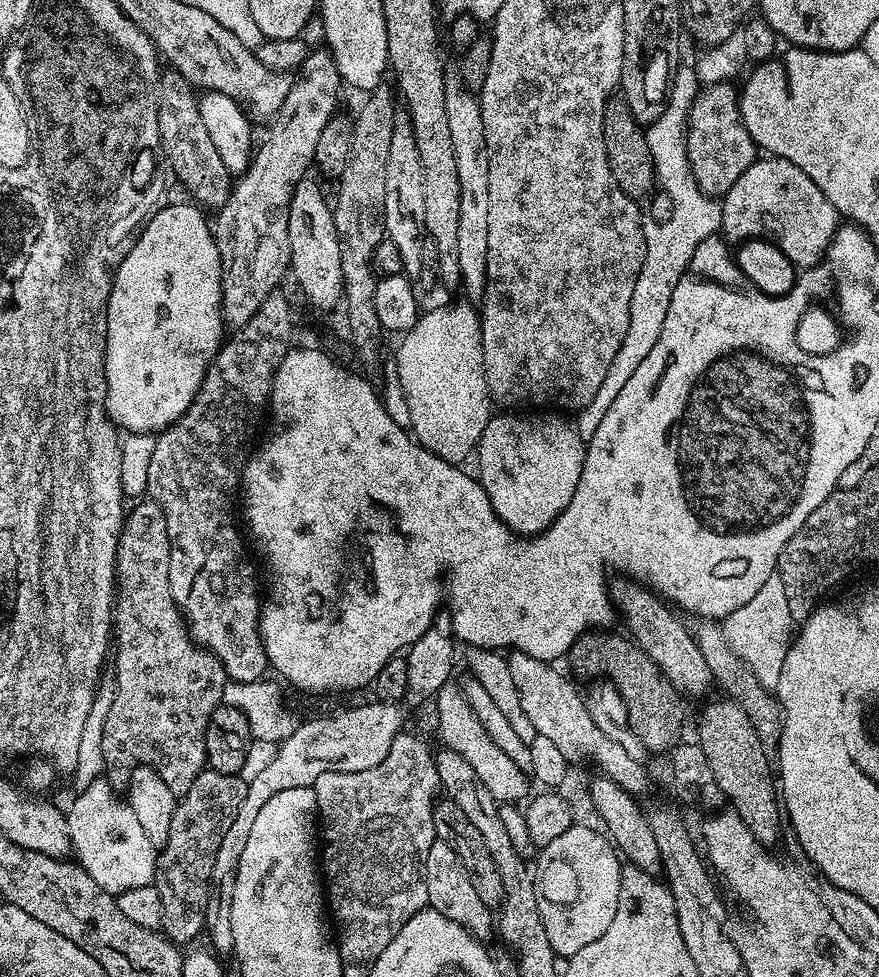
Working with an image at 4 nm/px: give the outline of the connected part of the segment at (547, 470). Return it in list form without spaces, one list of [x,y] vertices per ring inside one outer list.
[[[493,415],[489,419],[486,430],[480,436],[480,443],[478,445],[478,457],[480,456],[480,473],[478,473],[478,479],[483,484],[484,489],[490,502],[492,503],[492,511],[508,526],[513,524],[522,532],[522,534],[535,534],[539,531],[543,531],[549,524],[555,520],[556,515],[568,507],[570,498],[574,494],[574,490],[578,486],[580,481],[580,475],[582,474],[582,466],[584,465],[584,449],[586,447],[585,441],[580,440],[580,436],[567,424],[564,420],[559,420],[556,416],[496,416]]]

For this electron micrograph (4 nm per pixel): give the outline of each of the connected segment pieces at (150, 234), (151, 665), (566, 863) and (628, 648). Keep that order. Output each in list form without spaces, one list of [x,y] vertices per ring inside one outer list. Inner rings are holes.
[[[195,203],[192,204],[172,204],[169,208],[162,209],[163,207],[161,207],[159,210],[153,211],[150,219],[143,225],[142,231],[135,237],[134,243],[127,249],[124,261],[116,270],[116,275],[112,277],[112,293],[108,299],[108,313],[106,314],[108,333],[104,351],[104,373],[108,387],[108,416],[113,424],[128,434],[159,434],[168,429],[171,424],[176,423],[177,420],[182,419],[188,412],[189,406],[196,403],[196,395],[200,392],[200,387],[204,385],[208,369],[211,368],[212,361],[216,359],[217,353],[226,340],[226,335],[224,336],[226,316],[222,311],[222,305],[226,300],[222,248],[210,227],[209,217],[207,220],[199,212],[201,209]],[[152,260],[160,260],[160,268]]]
[[[155,502],[149,504],[131,505],[130,511],[125,515],[124,523],[120,529],[120,541],[116,543],[116,582],[114,585],[114,656],[116,652],[116,697],[108,708],[108,717],[104,720],[104,729],[100,736],[104,739],[104,760],[108,763],[107,779],[112,782],[121,780],[127,782],[132,777],[135,768],[141,766],[154,766],[156,772],[168,781],[170,790],[183,794],[190,790],[191,784],[198,778],[200,772],[205,771],[208,763],[206,736],[208,723],[216,708],[219,708],[223,698],[223,688],[229,681],[224,673],[222,662],[213,652],[201,646],[190,635],[189,625],[186,623],[180,608],[177,607],[172,590],[168,584],[168,566],[172,563],[172,538],[168,535],[168,519],[164,509]]]
[[[576,822],[549,845],[539,849],[538,859],[535,861],[538,891],[544,903],[542,911],[546,934],[549,936],[550,946],[560,958],[573,956],[578,950],[582,950],[582,946],[590,946],[590,942],[602,938],[614,919],[614,910],[618,910],[622,860],[611,839],[603,831],[600,832]]]
[[[589,630],[577,638],[568,649],[567,659],[572,659],[572,668],[580,676],[606,678],[613,684],[622,698],[628,715],[627,727],[633,732],[645,749],[664,752],[681,743],[684,732],[685,697],[662,674],[662,670],[640,648],[635,640],[627,635],[615,636],[612,630]]]

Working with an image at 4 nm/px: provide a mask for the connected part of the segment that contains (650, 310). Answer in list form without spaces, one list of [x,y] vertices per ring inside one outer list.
[[[688,46],[681,47],[680,65],[672,76],[666,103],[659,109],[660,117],[646,128],[652,168],[656,171],[658,184],[664,187],[664,192],[672,203],[672,209],[665,220],[660,220],[657,224],[645,223],[644,265],[638,274],[638,282],[634,282],[634,295],[630,298],[630,326],[626,326],[626,338],[622,338],[622,346],[618,346],[618,354],[614,354],[610,370],[606,370],[606,379],[602,386],[598,386],[598,394],[594,394],[594,398],[590,398],[590,402],[582,409],[583,415],[588,415],[589,425],[592,426],[602,422],[606,410],[610,410],[610,402],[618,398],[622,386],[626,386],[626,381],[630,379],[630,374],[634,374],[634,370],[638,370],[638,365],[646,359],[646,354],[654,350],[654,342],[658,342],[658,334],[662,334],[662,325],[666,323],[670,298],[674,298],[674,286],[678,286],[682,274],[690,266],[690,258],[694,258],[698,246],[705,238],[717,235],[722,229],[721,201],[700,189],[688,161],[688,109],[696,101],[696,94],[702,87],[702,76],[697,64],[698,56],[696,60]]]

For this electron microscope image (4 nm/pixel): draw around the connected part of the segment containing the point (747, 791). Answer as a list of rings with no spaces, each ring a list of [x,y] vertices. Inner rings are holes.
[[[729,698],[721,699],[703,708],[697,741],[709,759],[710,770],[714,773],[721,795],[732,801],[733,811],[742,818],[755,840],[764,847],[773,847],[781,826],[784,826],[784,816],[771,759],[764,754],[760,737],[740,704]]]

